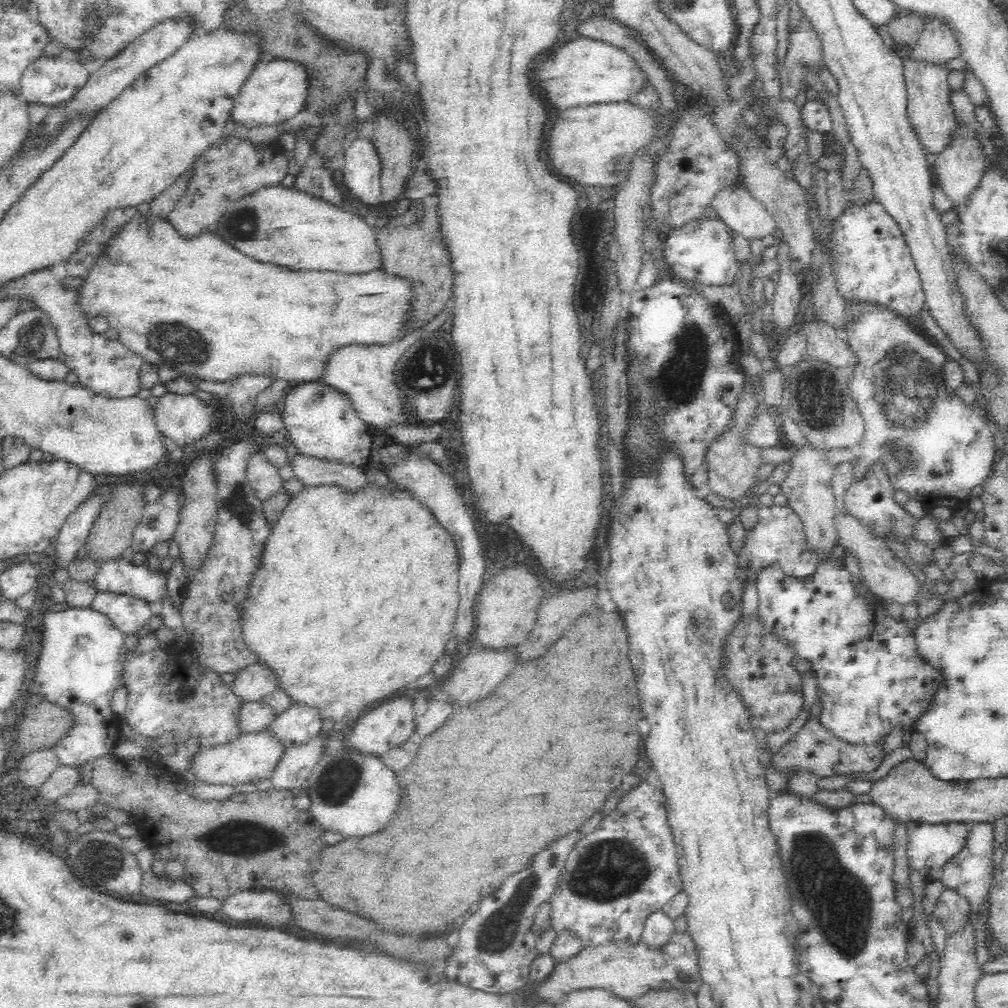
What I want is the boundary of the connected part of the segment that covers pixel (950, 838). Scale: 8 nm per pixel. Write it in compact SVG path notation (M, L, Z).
M965 823L944 824L910 824L907 826L907 855L909 868L928 879L930 874L942 870L943 866L962 850L964 846L968 825Z

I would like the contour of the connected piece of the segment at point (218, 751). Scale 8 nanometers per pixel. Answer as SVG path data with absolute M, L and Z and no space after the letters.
M274 729L246 732L240 738L228 742L224 746L216 746L216 748L196 754L192 766L194 774L201 783L232 784L233 786L255 784L257 781L272 778L287 747Z

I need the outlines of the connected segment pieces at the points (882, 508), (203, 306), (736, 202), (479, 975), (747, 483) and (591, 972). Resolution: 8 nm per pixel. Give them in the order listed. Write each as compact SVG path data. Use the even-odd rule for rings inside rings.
M872 463L862 478L848 486L843 506L850 514L858 517L878 538L892 540L906 548L908 540L916 538L916 524L919 518L916 513L906 509L906 506L896 502L894 498L896 487L892 477L882 463Z
M136 211L120 230L112 232L112 236L104 242L104 246L101 246L101 249L91 258L86 272L79 277L79 285L72 291L74 309L82 317L86 317L86 320L98 318L98 316L106 318L109 328L114 328L118 332L117 340L143 358L146 363L170 367L180 373L194 373L216 384L222 384L226 379L246 373L272 373L274 378L286 379L298 384L318 380L325 356L330 350L334 350L334 346L340 346L346 342L370 342L370 344L390 342L394 338L402 310L408 302L408 296L410 296L408 288L409 284L382 274L378 268L366 274L340 274L340 272L320 272L320 270L290 270L290 267L278 266L270 262L256 262L250 256L244 258L244 253L225 242L218 232L206 230L196 235L182 234L168 218L162 219L151 211L146 214Z
M742 185L720 188L708 204L735 232L747 241L779 233L775 220Z
M568 834L562 840L556 840L534 856L530 868L510 874L498 890L480 900L478 912L474 912L460 926L457 956L446 960L445 973L448 978L493 993L516 990L528 982L532 964L537 958L537 938L532 933L536 908L549 900L574 846L574 840L576 834Z
M747 385L746 396L744 396L744 400L742 400L740 406L738 406L736 426L734 426L724 438L718 440L706 454L705 460L708 461L709 486L712 487L714 491L718 491L722 497L730 498L731 500L735 500L736 498L740 498L741 500L744 496L751 500L756 490L761 488L756 481L756 474L758 474L758 470L760 466L762 466L761 462L757 459L760 449L742 447L742 444L739 444L743 424L749 417L749 412L753 409L754 405L756 405L756 402L754 401L752 387Z
M685 931L675 932L670 942L658 950L647 948L642 942L634 948L608 944L602 948L583 949L574 960L556 966L550 980L545 985L540 986L538 991L544 997L557 1003L559 998L562 998L562 995L572 988L599 986L634 1000L652 989L666 987L682 987L697 992L701 984L695 944Z

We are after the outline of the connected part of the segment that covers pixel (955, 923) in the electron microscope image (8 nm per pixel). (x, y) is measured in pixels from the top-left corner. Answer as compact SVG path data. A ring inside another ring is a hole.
M946 887L937 899L932 915L944 928L947 938L950 938L969 926L972 910L973 902L970 898L960 893L958 889Z

